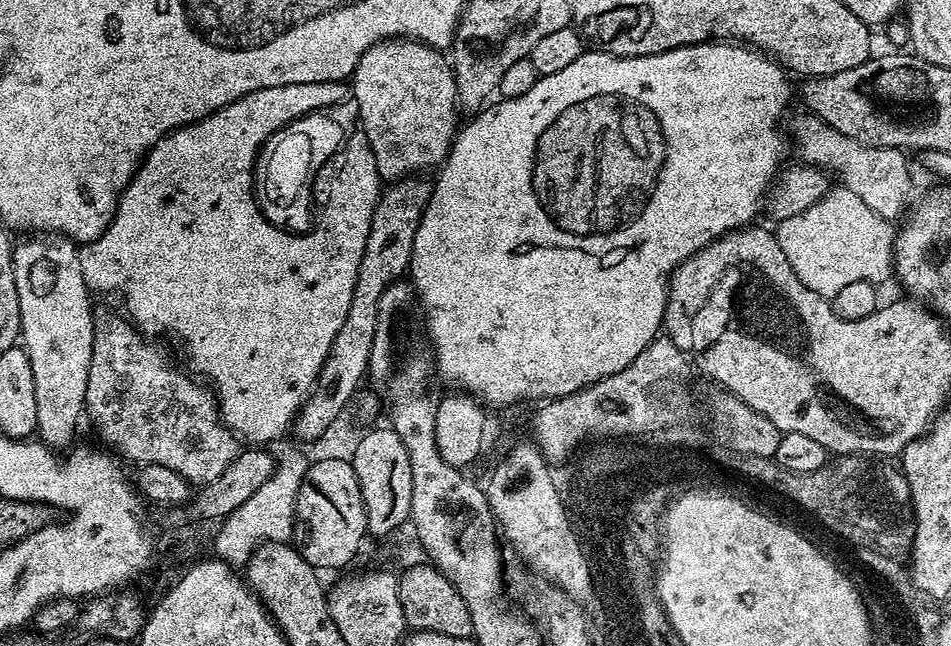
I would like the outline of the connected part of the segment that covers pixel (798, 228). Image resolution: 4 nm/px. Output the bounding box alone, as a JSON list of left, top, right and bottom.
[774,186,896,298]

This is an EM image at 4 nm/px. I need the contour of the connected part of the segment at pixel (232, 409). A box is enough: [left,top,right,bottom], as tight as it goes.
[79,80,382,446]

